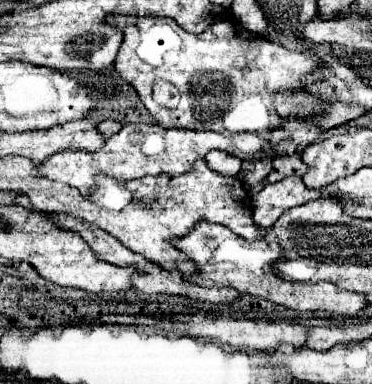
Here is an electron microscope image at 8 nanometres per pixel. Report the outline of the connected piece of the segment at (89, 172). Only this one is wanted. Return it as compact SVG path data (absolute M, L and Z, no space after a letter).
M124 125L120 133L112 135L104 147L96 153L86 153L86 151L72 151L72 153L58 153L52 159L46 159L44 163L38 165L36 175L38 177L48 177L60 183L66 183L70 187L76 187L84 197L92 195L96 189L96 175L104 173L110 175L118 181L132 181L140 179L144 175L182 175L190 171L196 159L202 159L208 151L218 149L226 151L242 161L256 161L266 157L272 149L266 139L260 139L256 133L238 133L232 137L224 137L220 133L212 131L186 131L186 129L164 129L160 125Z

